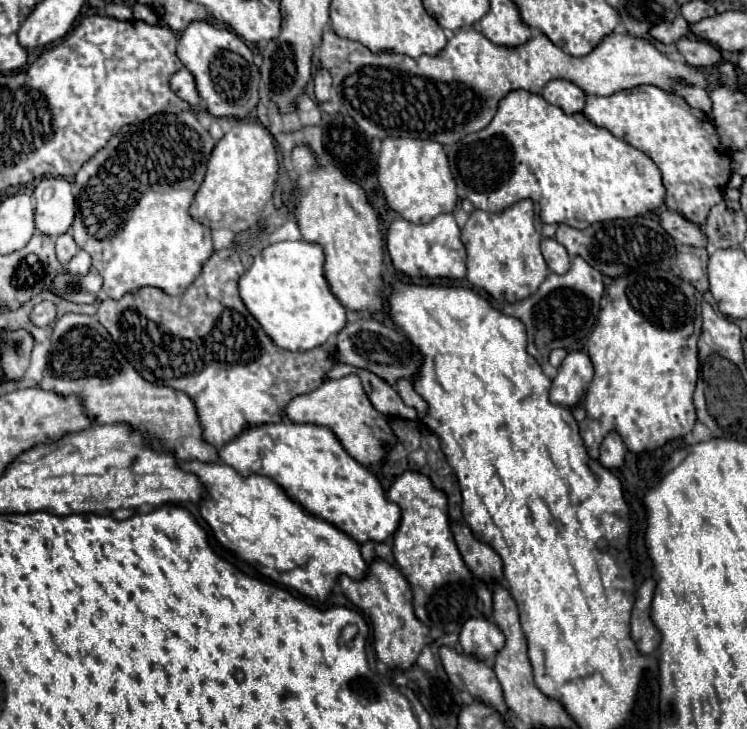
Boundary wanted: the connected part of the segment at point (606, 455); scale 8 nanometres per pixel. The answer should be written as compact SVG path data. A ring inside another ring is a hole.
M611 431L605 441L601 443L601 457L599 457L599 463L607 469L619 469L623 463L625 463L625 445L621 441L621 437Z

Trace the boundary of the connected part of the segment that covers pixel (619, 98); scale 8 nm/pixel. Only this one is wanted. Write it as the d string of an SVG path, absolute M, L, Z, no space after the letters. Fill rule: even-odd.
M639 85L609 97L587 97L583 115L597 127L605 127L615 137L641 149L663 175L665 205L681 213L695 225L703 225L707 211L721 203L725 183L731 177L729 151L719 143L719 135L703 111L687 105L681 95L653 85Z

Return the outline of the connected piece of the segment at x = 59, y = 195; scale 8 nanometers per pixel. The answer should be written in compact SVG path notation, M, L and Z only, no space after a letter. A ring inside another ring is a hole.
M47 177L35 187L35 199L35 227L49 237L67 233L75 217L71 183L63 177Z

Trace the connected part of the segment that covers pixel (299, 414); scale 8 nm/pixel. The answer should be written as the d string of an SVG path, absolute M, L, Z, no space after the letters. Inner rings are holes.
M347 375L347 377L341 377L339 381L327 379L315 391L293 397L285 407L285 415L293 423L313 423L313 425L329 427L335 433L335 437L341 441L343 449L365 467L381 463L385 453L397 441L389 423L387 423L389 421L387 415L379 413L371 405L357 375ZM365 443L367 443L367 447L365 447Z

